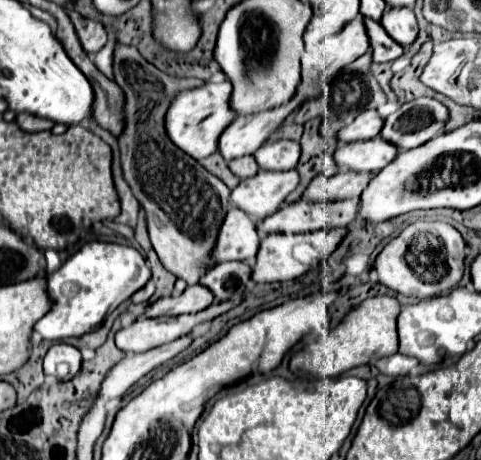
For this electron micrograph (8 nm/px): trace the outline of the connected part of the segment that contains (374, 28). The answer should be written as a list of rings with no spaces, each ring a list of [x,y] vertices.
[[[363,17],[363,25],[365,25],[365,31],[369,35],[369,45],[371,45],[375,63],[393,61],[395,57],[403,55],[403,47],[395,39],[391,39],[387,35],[387,31],[377,21]]]

